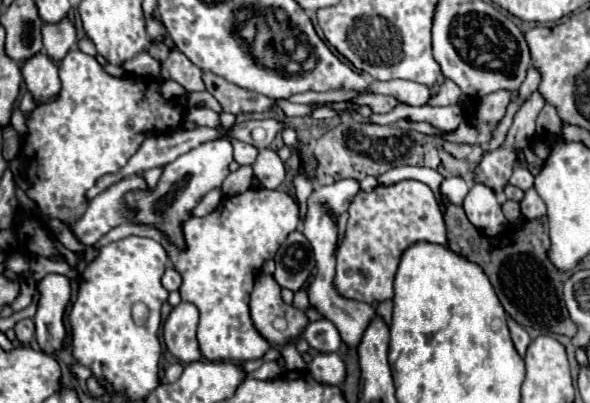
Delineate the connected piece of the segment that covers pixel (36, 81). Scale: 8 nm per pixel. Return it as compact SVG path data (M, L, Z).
M38 52L32 58L24 60L22 76L24 76L26 86L32 92L36 104L52 100L60 90L58 68L46 52Z

